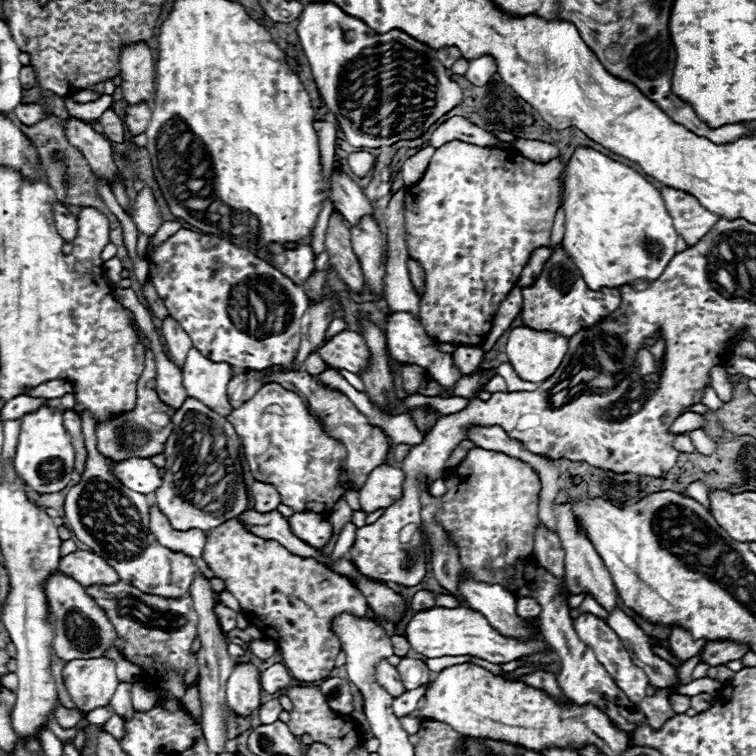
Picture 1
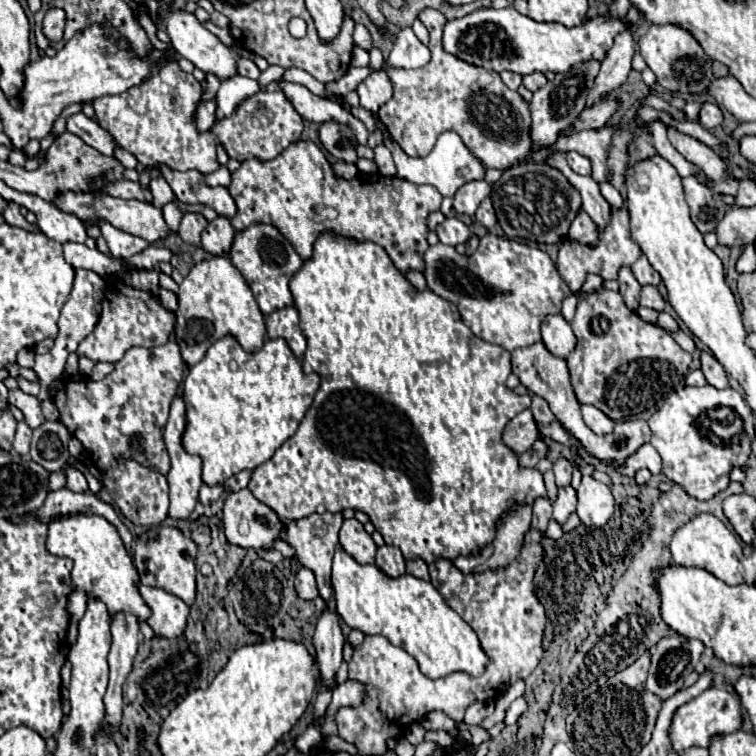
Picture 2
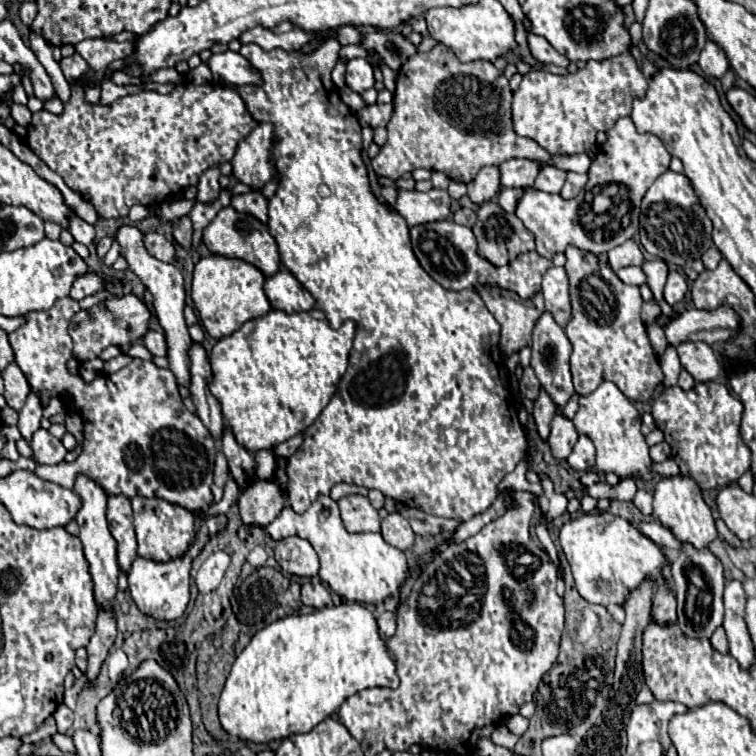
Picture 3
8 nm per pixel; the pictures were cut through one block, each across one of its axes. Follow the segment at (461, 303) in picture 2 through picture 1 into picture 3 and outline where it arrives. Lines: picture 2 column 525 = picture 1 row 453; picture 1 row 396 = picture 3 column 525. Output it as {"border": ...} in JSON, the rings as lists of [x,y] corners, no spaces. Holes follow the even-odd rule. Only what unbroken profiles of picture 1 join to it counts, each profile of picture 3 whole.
{"border":[[[454,220],[414,226],[410,228],[410,238],[412,238],[412,250],[420,266],[430,274],[430,278],[436,280],[440,286],[444,286],[446,290],[456,290],[456,292],[476,290],[480,286],[498,286],[502,290],[516,292],[522,300],[528,300],[540,290],[540,282],[546,270],[554,266],[552,260],[542,258],[536,250],[518,254],[518,258],[506,266],[494,266],[478,254],[478,244],[472,230],[466,226],[458,226]]]}

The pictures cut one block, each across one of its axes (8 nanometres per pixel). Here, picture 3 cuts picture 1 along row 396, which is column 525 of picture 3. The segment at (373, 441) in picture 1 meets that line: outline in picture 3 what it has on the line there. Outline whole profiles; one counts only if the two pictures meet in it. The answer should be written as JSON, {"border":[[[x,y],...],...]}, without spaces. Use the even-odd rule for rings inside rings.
{"border":[[[494,286],[480,288],[478,294],[486,302],[486,308],[494,314],[500,324],[500,350],[504,356],[512,356],[522,348],[530,346],[532,330],[538,318],[544,314],[542,294],[534,296],[530,302],[518,298],[518,294],[508,290],[498,290]]]}

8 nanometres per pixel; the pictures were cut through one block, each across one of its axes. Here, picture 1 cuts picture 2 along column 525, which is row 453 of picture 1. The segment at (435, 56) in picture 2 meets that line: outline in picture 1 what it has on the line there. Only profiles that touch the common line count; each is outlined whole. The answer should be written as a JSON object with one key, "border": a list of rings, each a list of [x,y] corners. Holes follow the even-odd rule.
{"border":[[[136,322],[132,326],[134,326],[134,330],[136,330],[136,334],[138,334],[138,338],[140,338],[140,342],[144,344],[144,350],[146,350],[146,358],[144,358],[146,360],[146,366],[144,366],[144,372],[142,372],[142,376],[138,380],[138,400],[136,400],[136,406],[130,412],[112,416],[110,420],[96,424],[96,440],[98,440],[96,448],[98,448],[98,452],[102,456],[106,456],[106,458],[116,460],[116,462],[122,462],[122,460],[128,460],[128,458],[152,458],[156,454],[162,454],[164,452],[164,446],[166,446],[166,440],[168,440],[168,436],[172,434],[172,428],[174,428],[172,424],[168,424],[168,426],[156,430],[150,424],[150,420],[148,420],[148,416],[152,412],[156,412],[156,410],[164,410],[170,416],[174,414],[174,410],[170,406],[166,406],[158,398],[158,392],[156,392],[156,360],[154,360],[152,348],[150,348],[150,340],[138,328]]]}

